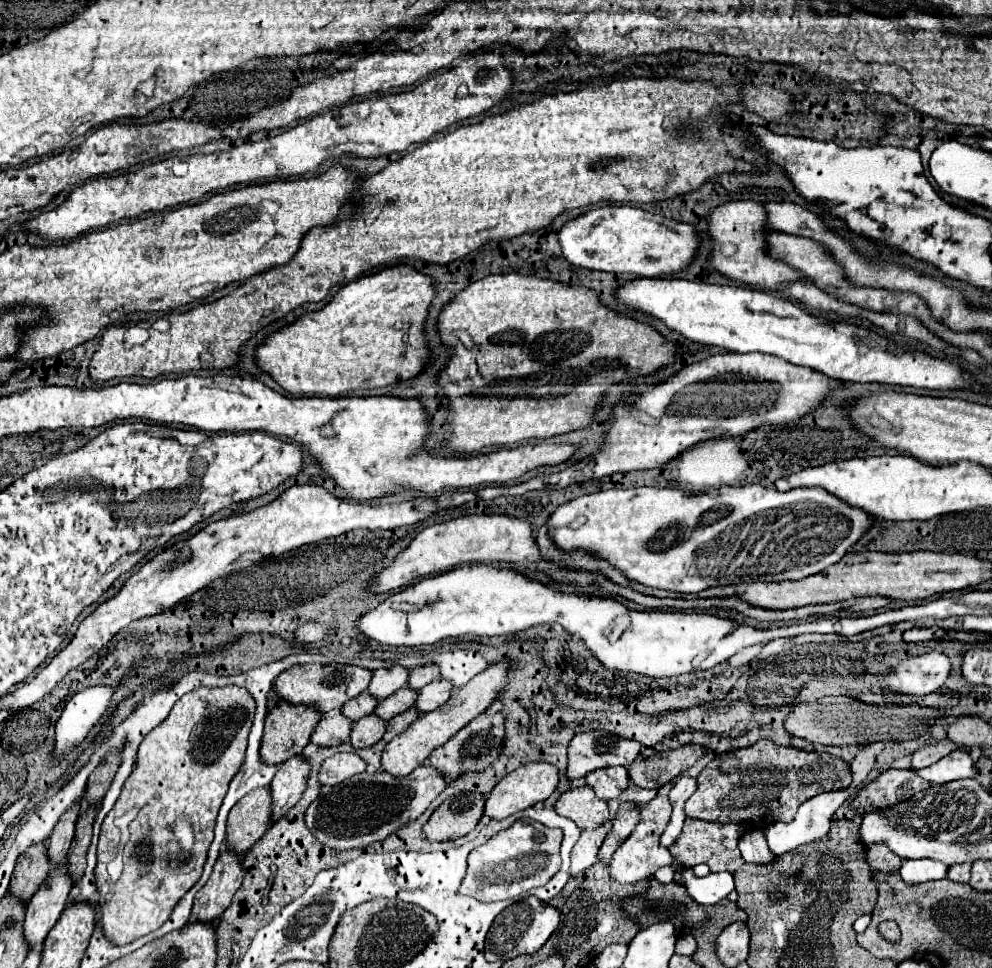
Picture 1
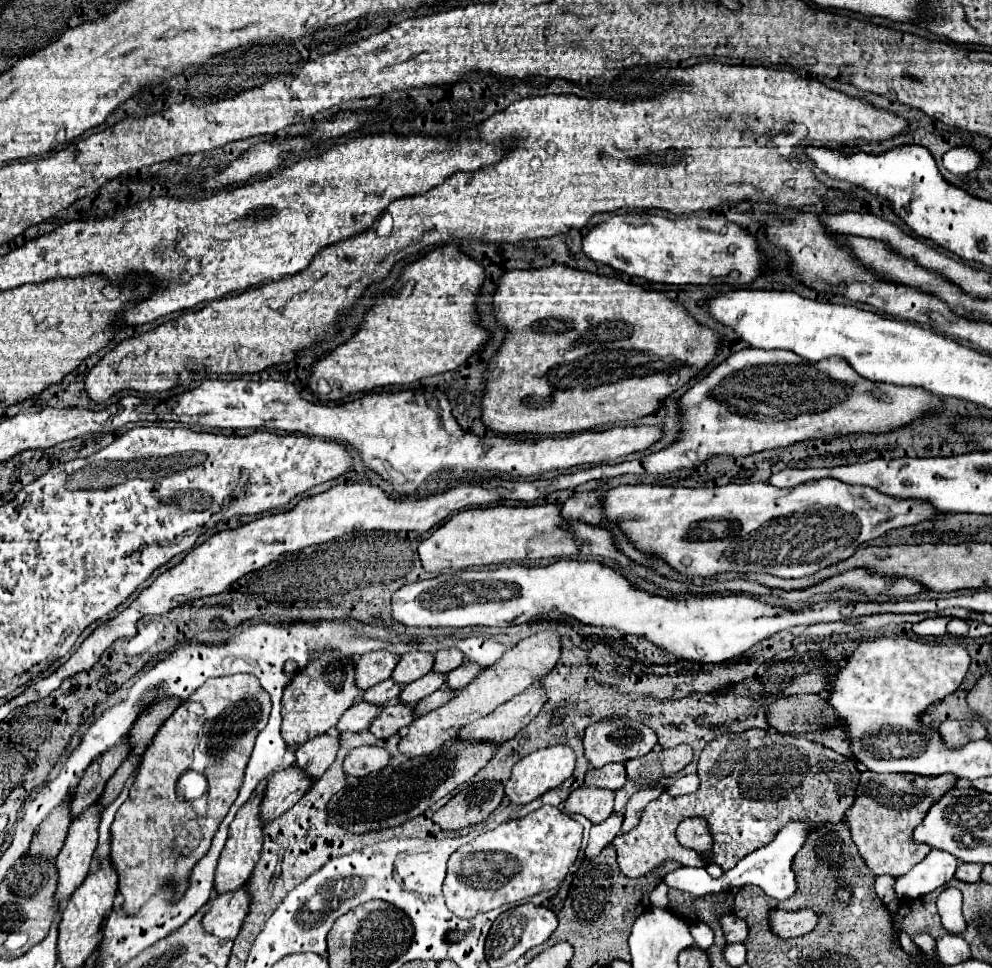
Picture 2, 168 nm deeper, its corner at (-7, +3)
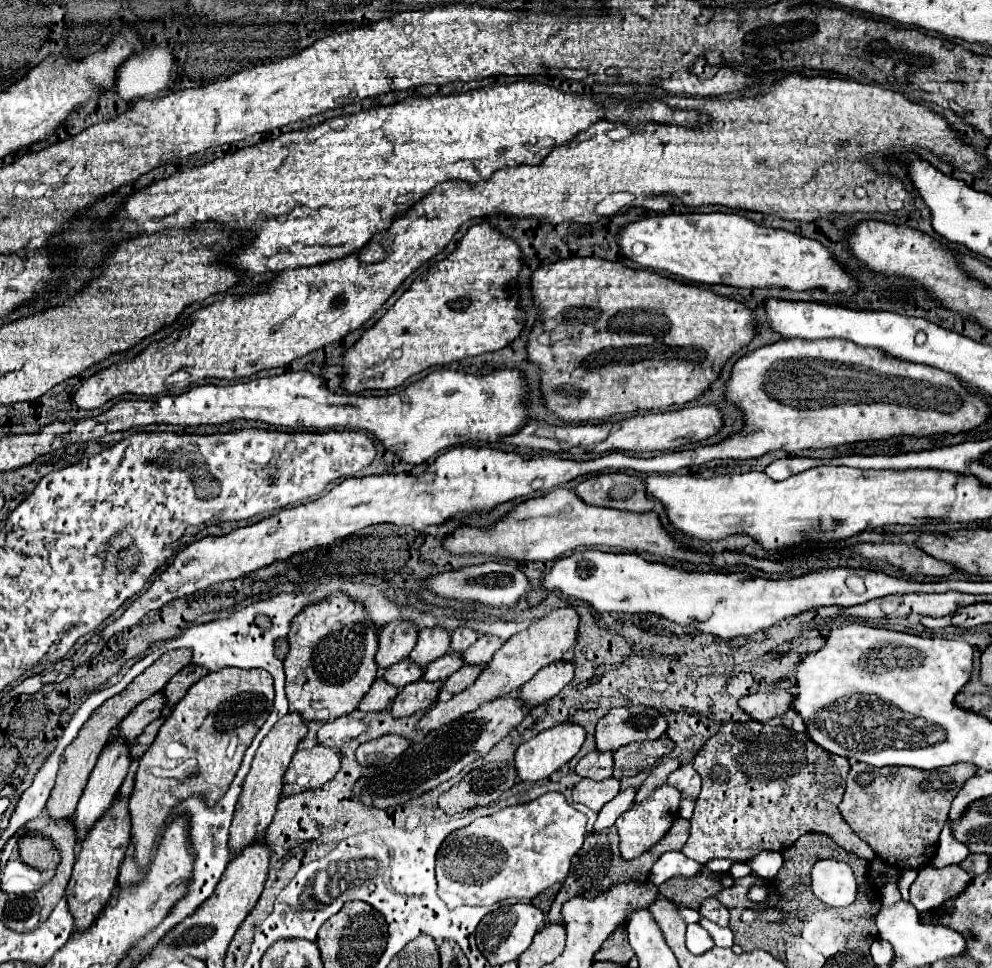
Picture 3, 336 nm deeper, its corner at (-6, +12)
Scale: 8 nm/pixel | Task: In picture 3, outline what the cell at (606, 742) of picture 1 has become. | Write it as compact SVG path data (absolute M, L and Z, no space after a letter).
M630 705L608 711L596 725L598 751L616 751L628 743L658 739L666 731L666 719L650 707Z

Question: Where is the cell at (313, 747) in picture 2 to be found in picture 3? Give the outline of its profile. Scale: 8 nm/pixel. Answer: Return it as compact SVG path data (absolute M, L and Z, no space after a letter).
M338 717L334 721L324 723L318 729L318 743L324 747L332 747L332 749L342 749L350 739L358 737L362 731L366 731L366 725L360 719L352 719L352 717Z

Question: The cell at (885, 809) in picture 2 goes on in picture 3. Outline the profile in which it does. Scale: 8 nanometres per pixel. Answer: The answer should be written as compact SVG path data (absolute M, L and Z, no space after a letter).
M854 763L848 773L848 787L840 803L840 813L852 831L866 841L876 857L896 869L920 869L936 853L938 835L946 823L952 799L962 783L976 773L972 763L922 771L912 767L872 767Z

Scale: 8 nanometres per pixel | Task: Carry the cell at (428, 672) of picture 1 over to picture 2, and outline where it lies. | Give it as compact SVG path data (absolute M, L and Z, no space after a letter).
M447 648L447 650L439 650L435 654L435 666L433 672L439 674L449 674L451 670L455 670L457 666L461 666L465 662L463 652L459 652L457 648Z

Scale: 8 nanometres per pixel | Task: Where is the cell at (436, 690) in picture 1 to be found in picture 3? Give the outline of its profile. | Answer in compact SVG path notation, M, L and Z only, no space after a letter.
M480 637L470 649L466 649L462 653L462 659L466 665L486 665L490 663L492 655L500 649L502 641L498 639L490 639L490 637Z

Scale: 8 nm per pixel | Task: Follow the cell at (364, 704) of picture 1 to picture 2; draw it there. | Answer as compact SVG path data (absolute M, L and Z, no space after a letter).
M391 678L389 680L383 680L379 684L375 684L373 688L367 688L363 692L363 700L369 700L371 704L381 704L381 706L387 706L387 704L393 704L399 700L399 694L401 694L403 686L393 682Z

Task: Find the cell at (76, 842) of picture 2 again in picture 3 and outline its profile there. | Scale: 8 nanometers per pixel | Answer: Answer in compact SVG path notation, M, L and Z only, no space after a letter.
M110 741L104 751L100 753L98 757L98 763L96 767L92 769L90 773L90 779L88 779L88 785L76 805L76 813L74 813L74 831L76 831L76 839L82 841L86 837L86 833L94 827L94 823L106 813L106 809L112 805L116 793L118 793L118 787L122 785L124 777L126 777L126 771L128 771L128 765L130 765L130 753L128 753L130 745L128 743L122 743L122 741Z

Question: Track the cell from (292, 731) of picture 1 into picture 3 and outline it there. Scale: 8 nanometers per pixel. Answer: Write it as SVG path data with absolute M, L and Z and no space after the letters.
M336 593L328 601L306 607L298 619L294 619L288 643L290 651L284 659L286 671L286 697L290 703L290 713L300 713L302 721L330 721L342 715L352 713L358 707L358 701L376 679L376 637L378 629L370 627L370 621L364 617L364 607L360 603L350 601L346 595Z

